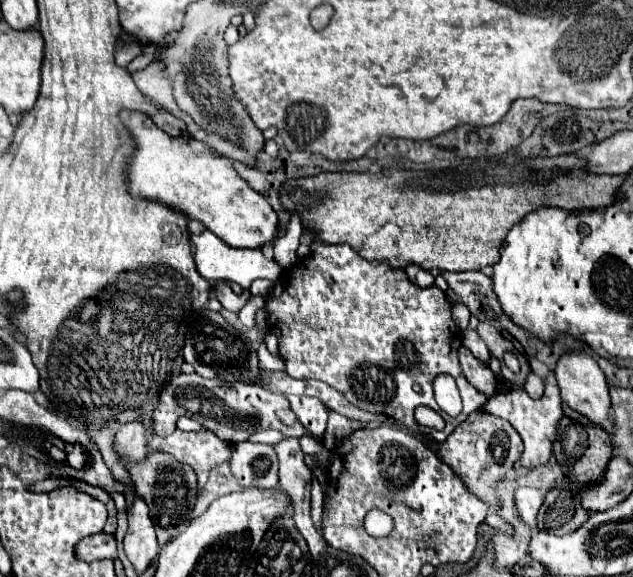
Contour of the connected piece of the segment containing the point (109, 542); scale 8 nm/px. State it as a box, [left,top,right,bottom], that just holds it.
[76,533,116,561]

